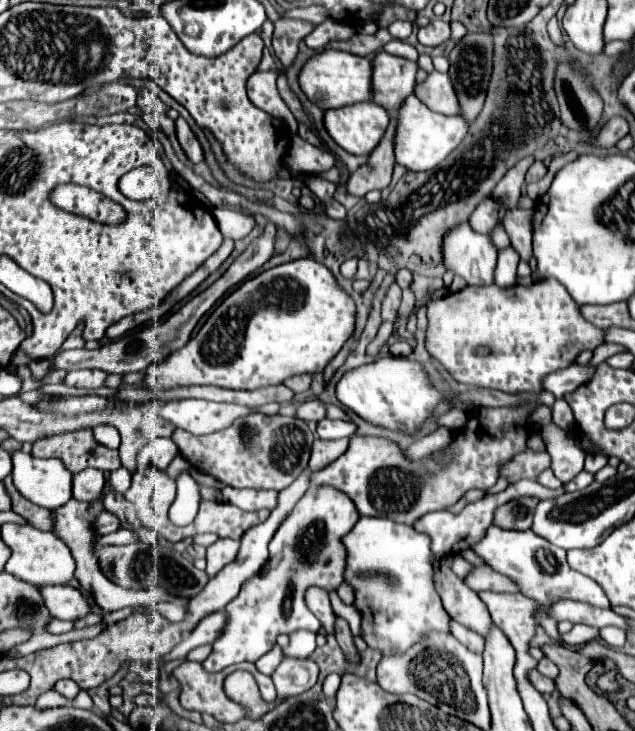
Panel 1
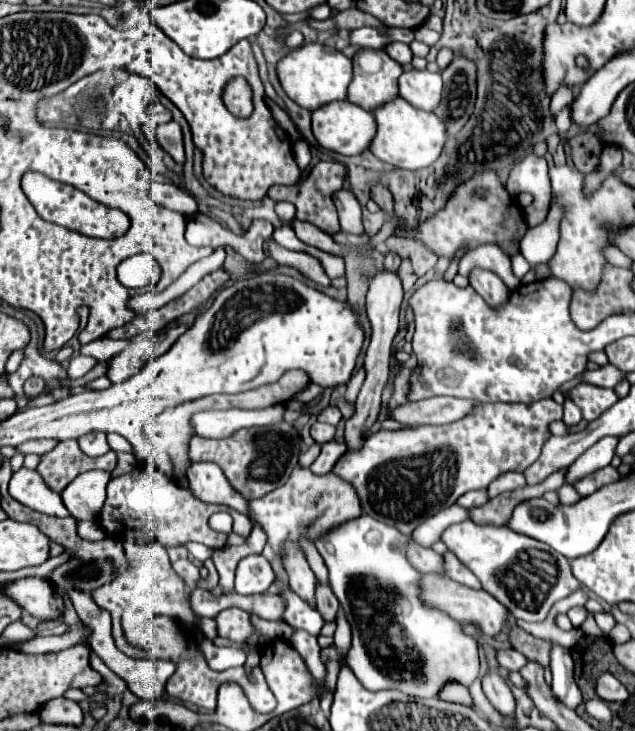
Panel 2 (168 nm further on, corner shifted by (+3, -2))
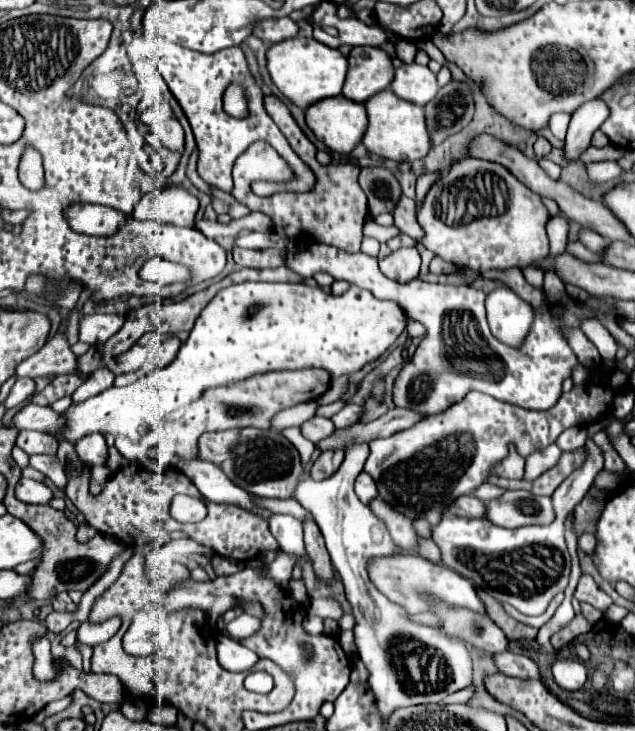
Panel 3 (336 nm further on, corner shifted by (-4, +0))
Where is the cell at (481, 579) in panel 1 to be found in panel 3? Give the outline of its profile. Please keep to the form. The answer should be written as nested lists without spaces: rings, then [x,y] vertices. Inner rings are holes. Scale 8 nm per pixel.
[[[418,537],[418,553],[420,553],[420,557],[424,557],[432,563],[440,561],[440,549],[436,547],[436,543],[432,543],[432,539]]]

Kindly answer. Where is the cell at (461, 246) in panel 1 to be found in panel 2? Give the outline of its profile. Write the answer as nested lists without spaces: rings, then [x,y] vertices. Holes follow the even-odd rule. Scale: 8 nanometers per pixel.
[[[473,269],[469,273],[469,283],[491,307],[501,305],[501,301],[505,301],[505,297],[509,297],[509,289],[493,271]]]

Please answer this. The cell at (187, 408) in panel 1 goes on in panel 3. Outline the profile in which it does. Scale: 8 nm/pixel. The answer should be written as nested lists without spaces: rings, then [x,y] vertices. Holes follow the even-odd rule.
[[[308,401],[308,403],[296,405],[296,407],[288,407],[288,409],[280,411],[280,415],[276,415],[276,419],[272,419],[272,427],[276,431],[282,431],[286,427],[300,427],[300,423],[304,423],[316,415],[316,409],[318,409],[316,401]]]

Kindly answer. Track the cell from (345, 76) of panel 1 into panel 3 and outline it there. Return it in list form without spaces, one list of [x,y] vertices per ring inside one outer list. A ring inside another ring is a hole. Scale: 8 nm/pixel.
[[[292,37],[268,47],[266,67],[272,83],[280,89],[280,93],[300,109],[306,109],[308,105],[324,97],[334,97],[342,93],[342,85],[348,71],[348,59],[338,49],[326,47],[316,39]]]

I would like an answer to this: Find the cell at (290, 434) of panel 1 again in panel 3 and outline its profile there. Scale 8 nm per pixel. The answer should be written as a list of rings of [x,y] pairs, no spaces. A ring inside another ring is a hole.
[[[216,431],[204,433],[198,439],[198,459],[216,463],[232,483],[258,497],[290,497],[302,477],[302,463],[298,451],[278,431]]]

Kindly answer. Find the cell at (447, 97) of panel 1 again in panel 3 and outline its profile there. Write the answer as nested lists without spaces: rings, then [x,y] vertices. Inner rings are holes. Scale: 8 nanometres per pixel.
[[[418,63],[400,65],[398,69],[394,69],[390,91],[410,103],[426,105],[438,93],[436,75],[428,67],[422,67]]]

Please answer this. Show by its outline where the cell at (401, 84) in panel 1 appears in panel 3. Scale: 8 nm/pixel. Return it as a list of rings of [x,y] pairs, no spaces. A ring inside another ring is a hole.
[[[352,47],[348,55],[348,77],[344,81],[344,97],[364,103],[378,91],[390,87],[394,67],[390,55],[380,47]]]

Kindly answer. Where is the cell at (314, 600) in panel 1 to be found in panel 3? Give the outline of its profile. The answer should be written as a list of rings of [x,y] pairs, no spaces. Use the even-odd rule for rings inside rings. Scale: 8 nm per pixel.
[[[272,513],[270,519],[270,531],[274,535],[274,539],[280,543],[282,551],[294,553],[296,557],[302,557],[304,551],[304,539],[302,539],[302,523],[292,517],[292,515],[284,515],[284,513]]]

